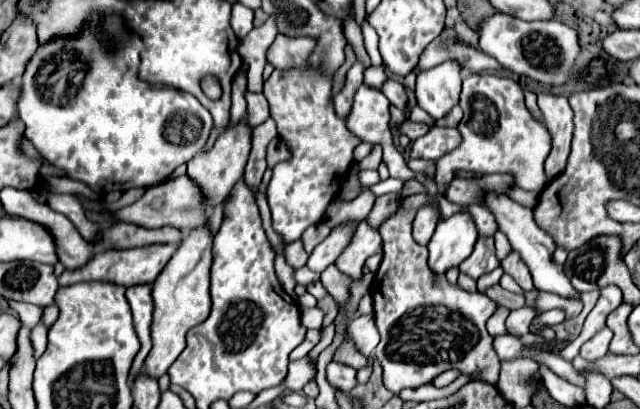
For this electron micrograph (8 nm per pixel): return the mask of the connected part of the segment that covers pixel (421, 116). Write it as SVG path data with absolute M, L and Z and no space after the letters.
M417 105L411 109L409 119L414 122L425 122L429 126L434 126L436 123L436 120Z

